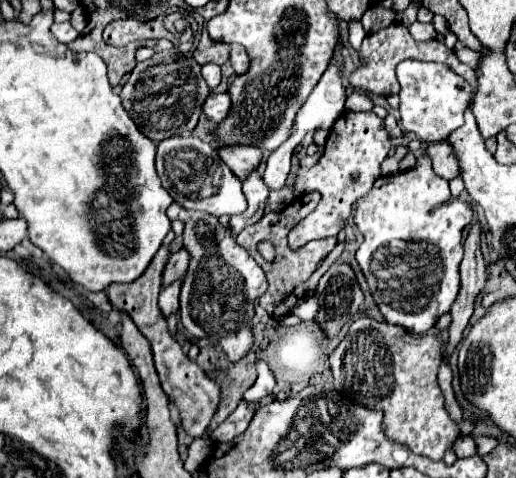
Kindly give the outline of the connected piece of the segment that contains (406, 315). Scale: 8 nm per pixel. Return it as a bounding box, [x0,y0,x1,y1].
[354,151,474,335]

